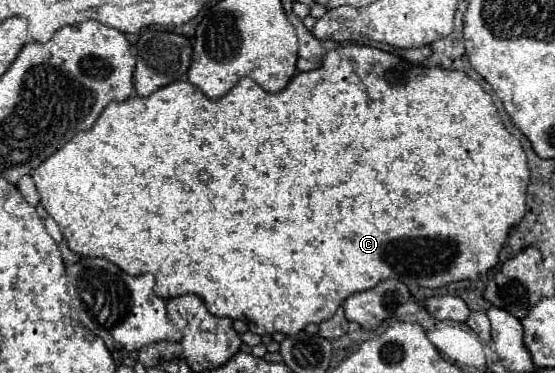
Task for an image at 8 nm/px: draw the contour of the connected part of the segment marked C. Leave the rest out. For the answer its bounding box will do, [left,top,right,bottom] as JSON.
[32,45,528,336]

